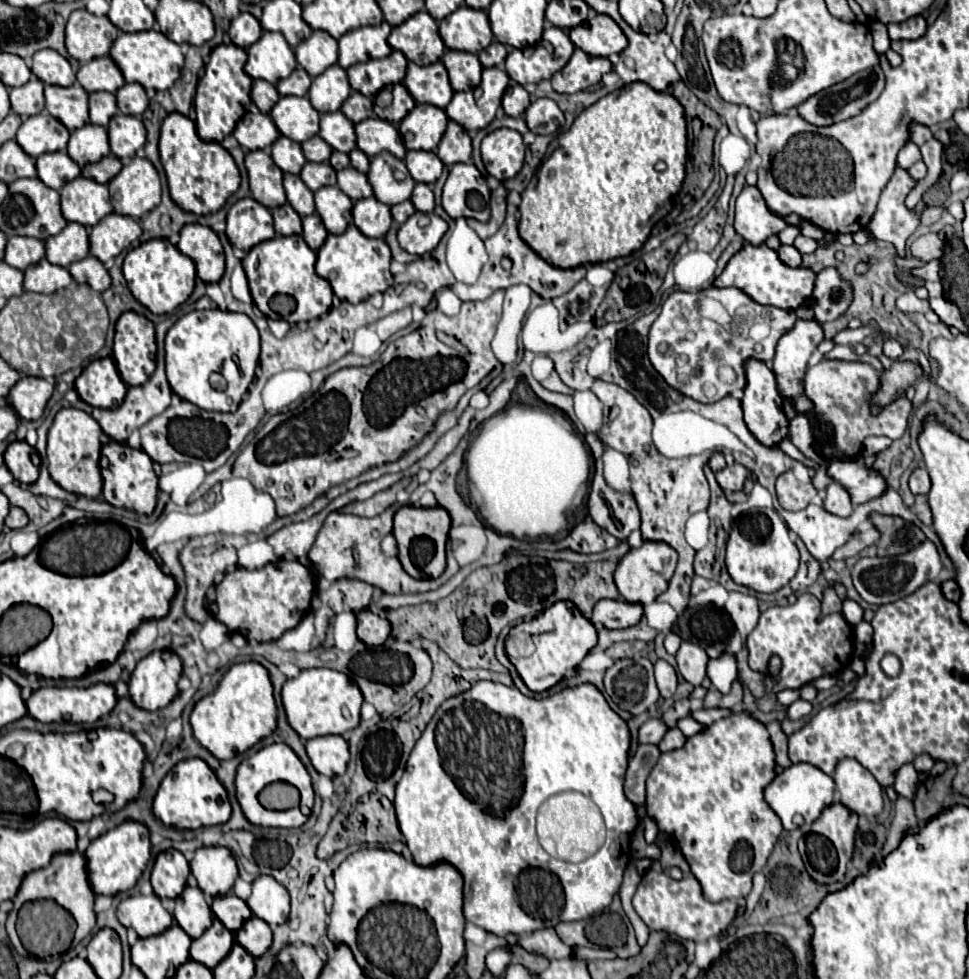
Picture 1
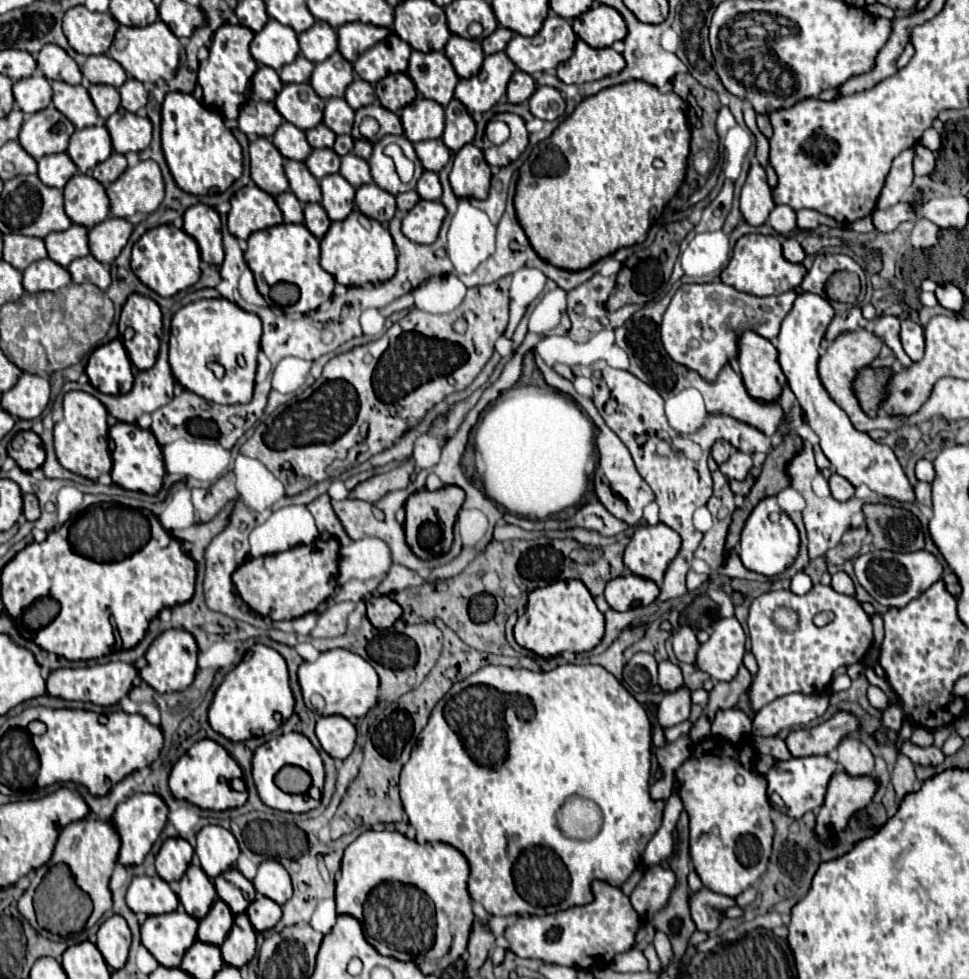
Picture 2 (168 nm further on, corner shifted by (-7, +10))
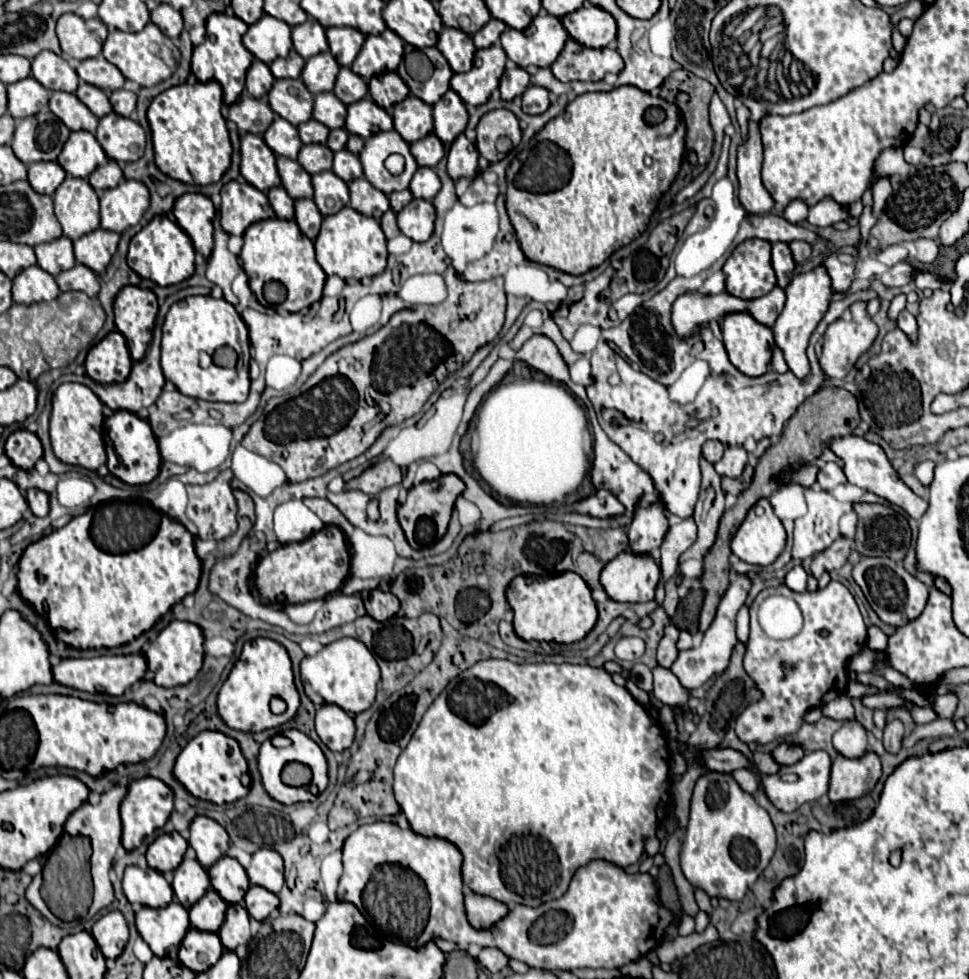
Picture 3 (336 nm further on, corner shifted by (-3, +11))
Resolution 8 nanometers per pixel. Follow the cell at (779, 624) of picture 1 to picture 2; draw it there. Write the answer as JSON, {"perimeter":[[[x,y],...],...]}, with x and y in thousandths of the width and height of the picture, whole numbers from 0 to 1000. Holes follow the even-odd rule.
{"perimeter":[[[839,598],[839,602],[831,608],[820,608],[816,604],[794,604],[777,612],[773,622],[773,653],[775,667],[783,679],[783,687],[777,694],[773,712],[777,726],[783,726],[812,708],[835,710],[851,706],[862,683],[884,677],[893,671],[901,657],[901,640],[899,630],[889,622],[884,612],[868,608],[851,598]],[[802,620],[812,620],[822,626],[825,636],[820,645],[810,645],[798,636],[798,626]],[[847,624],[862,626],[862,632],[851,640],[843,640],[839,636],[839,630]]]}

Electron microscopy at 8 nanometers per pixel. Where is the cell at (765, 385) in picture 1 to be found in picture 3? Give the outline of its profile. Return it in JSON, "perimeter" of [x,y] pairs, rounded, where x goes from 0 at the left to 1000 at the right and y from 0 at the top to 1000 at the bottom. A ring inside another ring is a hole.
{"perimeter":[[[754,319],[744,329],[746,351],[754,372],[771,384],[792,380],[798,362],[798,339],[789,331],[781,331],[773,319]]]}

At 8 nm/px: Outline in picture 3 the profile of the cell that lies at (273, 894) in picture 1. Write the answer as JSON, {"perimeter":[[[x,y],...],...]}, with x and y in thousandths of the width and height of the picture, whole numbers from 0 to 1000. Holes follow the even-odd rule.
{"perimeter":[[[269,866],[259,874],[259,883],[255,887],[255,895],[259,903],[271,905],[284,913],[288,913],[292,905],[292,876],[282,866]]]}

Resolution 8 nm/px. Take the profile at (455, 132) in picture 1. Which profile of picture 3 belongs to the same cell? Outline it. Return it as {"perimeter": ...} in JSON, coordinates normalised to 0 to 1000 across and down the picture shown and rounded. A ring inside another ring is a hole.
{"perimeter":[[[461,92],[459,98],[447,108],[449,137],[463,149],[482,129],[482,110],[480,104],[467,94]]]}

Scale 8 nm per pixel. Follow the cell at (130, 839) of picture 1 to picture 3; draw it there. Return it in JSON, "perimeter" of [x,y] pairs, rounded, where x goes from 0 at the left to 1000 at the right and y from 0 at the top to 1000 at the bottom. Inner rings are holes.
{"perimeter":[[[150,793],[133,801],[133,809],[125,819],[125,840],[127,840],[127,866],[141,866],[150,854],[158,852],[160,846],[168,846],[172,836],[179,829],[179,807],[164,795]]]}

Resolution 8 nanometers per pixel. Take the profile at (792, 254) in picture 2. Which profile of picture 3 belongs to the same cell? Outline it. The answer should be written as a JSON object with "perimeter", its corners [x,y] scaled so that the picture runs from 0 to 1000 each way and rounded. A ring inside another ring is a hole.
{"perimeter":[[[800,247],[798,253],[796,253],[796,272],[800,276],[800,282],[802,282],[802,292],[810,294],[816,286],[816,278],[820,274],[820,268],[818,268],[818,261],[816,261],[816,255],[812,249],[808,247]]]}

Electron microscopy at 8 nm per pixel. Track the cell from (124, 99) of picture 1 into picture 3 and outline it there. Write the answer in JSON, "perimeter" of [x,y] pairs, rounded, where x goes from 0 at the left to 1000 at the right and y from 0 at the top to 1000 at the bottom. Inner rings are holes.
{"perimeter":[[[119,92],[115,98],[115,108],[117,108],[117,114],[121,114],[123,118],[135,118],[135,114],[139,112],[139,106],[141,106],[141,96],[139,94],[133,94],[133,92]]]}

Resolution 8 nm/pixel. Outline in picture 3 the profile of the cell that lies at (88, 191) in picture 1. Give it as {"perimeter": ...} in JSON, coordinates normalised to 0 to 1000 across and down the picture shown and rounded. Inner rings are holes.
{"perimeter":[[[69,180],[55,198],[65,241],[79,245],[102,233],[102,202],[88,182]]]}

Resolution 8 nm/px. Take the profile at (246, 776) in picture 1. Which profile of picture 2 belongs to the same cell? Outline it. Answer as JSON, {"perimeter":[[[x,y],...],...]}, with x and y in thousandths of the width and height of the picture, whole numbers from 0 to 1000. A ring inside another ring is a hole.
{"perimeter":[[[296,749],[296,751],[288,751],[276,759],[271,759],[269,763],[265,763],[263,771],[261,771],[261,798],[263,804],[267,808],[269,818],[286,828],[296,828],[296,830],[315,830],[327,824],[327,818],[323,818],[319,812],[296,812],[290,806],[286,806],[286,802],[282,800],[284,790],[292,783],[292,781],[311,781],[311,785],[319,788],[322,795],[322,801],[329,805],[331,808],[334,805],[335,799],[335,784],[333,777],[327,765],[321,761],[321,757],[311,751],[311,749]]]}

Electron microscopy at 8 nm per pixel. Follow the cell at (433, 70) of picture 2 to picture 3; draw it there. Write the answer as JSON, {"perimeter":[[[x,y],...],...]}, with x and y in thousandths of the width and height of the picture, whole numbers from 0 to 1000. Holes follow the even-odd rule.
{"perimeter":[[[437,49],[437,53],[441,55],[441,59],[445,61],[449,74],[441,84],[430,84],[424,78],[414,78],[418,82],[418,86],[422,88],[424,96],[430,98],[432,102],[437,102],[439,106],[447,108],[461,92],[463,92],[463,82],[467,78],[467,72],[463,69],[461,61],[457,59],[457,55],[451,49]]]}

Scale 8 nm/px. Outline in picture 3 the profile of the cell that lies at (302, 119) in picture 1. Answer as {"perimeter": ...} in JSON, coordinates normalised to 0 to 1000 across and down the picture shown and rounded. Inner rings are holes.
{"perimeter":[[[284,82],[278,92],[278,108],[284,116],[298,123],[302,129],[313,127],[323,114],[323,96],[315,90],[313,82]]]}

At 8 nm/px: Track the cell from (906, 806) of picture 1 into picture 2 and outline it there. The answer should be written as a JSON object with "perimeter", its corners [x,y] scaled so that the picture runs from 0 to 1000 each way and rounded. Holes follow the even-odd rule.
{"perimeter":[[[932,769],[926,771],[924,788],[920,790],[920,800],[924,804],[924,820],[926,822],[932,818],[934,812],[938,812],[938,810],[942,810],[946,806],[944,783],[942,783],[942,779]]]}

